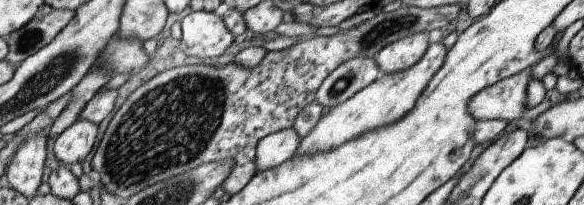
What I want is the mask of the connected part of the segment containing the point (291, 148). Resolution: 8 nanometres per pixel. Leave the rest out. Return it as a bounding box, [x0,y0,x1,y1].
[255,128,299,171]

